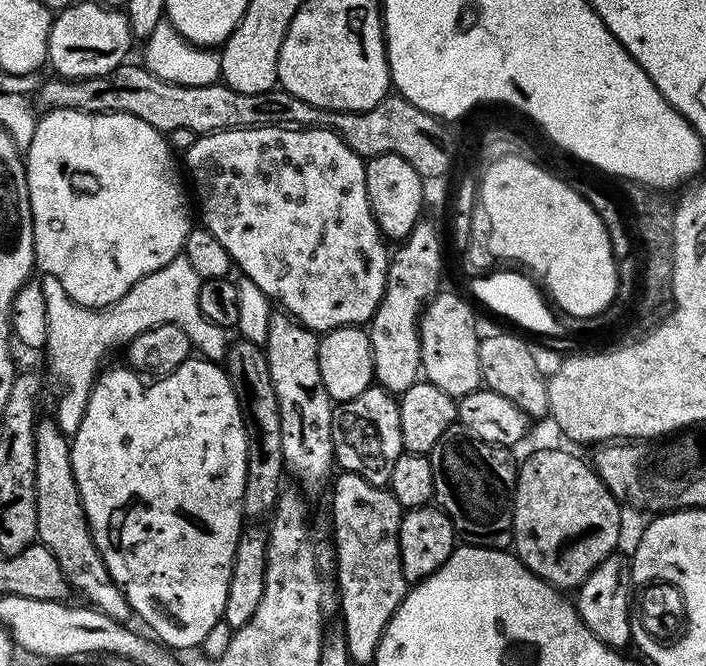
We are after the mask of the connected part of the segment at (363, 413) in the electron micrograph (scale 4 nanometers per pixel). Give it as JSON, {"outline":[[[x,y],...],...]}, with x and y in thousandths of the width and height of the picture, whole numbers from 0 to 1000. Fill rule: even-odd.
{"outline":[[[528,580],[513,586],[507,598],[480,602],[470,616],[470,668],[475,695],[486,707],[507,712],[525,727],[548,730],[558,694],[572,677],[562,596],[545,583]]]}

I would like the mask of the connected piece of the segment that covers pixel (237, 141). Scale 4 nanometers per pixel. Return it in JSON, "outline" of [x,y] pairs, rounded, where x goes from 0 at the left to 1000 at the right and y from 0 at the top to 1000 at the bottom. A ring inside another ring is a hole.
{"outline":[[[344,192],[343,195],[296,198],[279,203],[275,216],[259,230],[258,246],[263,254],[271,287],[275,290],[276,311],[278,306],[283,311],[282,335],[292,345],[297,345],[297,351],[303,351],[303,357],[309,357],[314,369],[320,369],[320,381],[326,381],[330,398],[337,404],[341,416],[358,422],[381,450],[390,453],[424,486],[445,500],[458,502],[484,489],[516,489],[525,482],[550,428],[552,372],[548,372],[551,368],[544,353],[538,350],[538,335],[530,327],[524,309],[524,297],[518,285],[517,236],[496,225],[496,219],[484,213],[480,201],[469,198],[466,192]]]}

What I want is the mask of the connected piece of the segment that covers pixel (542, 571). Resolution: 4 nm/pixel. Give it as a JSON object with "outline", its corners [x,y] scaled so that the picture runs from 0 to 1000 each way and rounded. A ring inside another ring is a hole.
{"outline":[[[771,673],[766,679],[759,679],[741,698],[734,703],[731,716],[731,752],[728,754],[728,784],[725,785],[725,817],[728,818],[728,833],[732,835],[739,845],[754,857],[762,868],[768,868],[775,877],[783,877],[790,886],[805,886],[799,883],[820,884],[824,874],[830,874],[830,868],[839,860],[844,851],[856,842],[861,835],[868,833],[874,827],[873,815],[878,811],[878,763],[871,745],[853,722],[839,701],[837,695],[820,691],[810,679],[797,679],[793,673]]]}

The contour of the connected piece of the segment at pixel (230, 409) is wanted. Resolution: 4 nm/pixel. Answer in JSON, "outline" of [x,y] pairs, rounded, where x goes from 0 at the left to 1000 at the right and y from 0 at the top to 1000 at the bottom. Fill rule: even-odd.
{"outline":[[[269,538],[252,556],[238,565],[217,569],[215,577],[204,578],[188,554],[180,550],[143,557],[127,592],[127,604],[122,610],[122,628],[116,628],[116,640],[110,640],[106,655],[101,656],[102,698],[105,718],[110,724],[113,746],[122,766],[125,788],[130,797],[133,814],[156,856],[164,878],[176,887],[176,896],[184,904],[188,920],[200,925],[211,937],[214,953],[228,968],[244,973],[278,973],[289,965],[292,952],[303,946],[309,932],[317,929],[320,916],[320,892],[326,880],[326,862],[334,821],[343,797],[343,764],[340,749],[348,730],[348,676],[351,653],[346,644],[346,629],[340,620],[340,605],[329,584],[322,557],[310,545],[293,538]]]}

